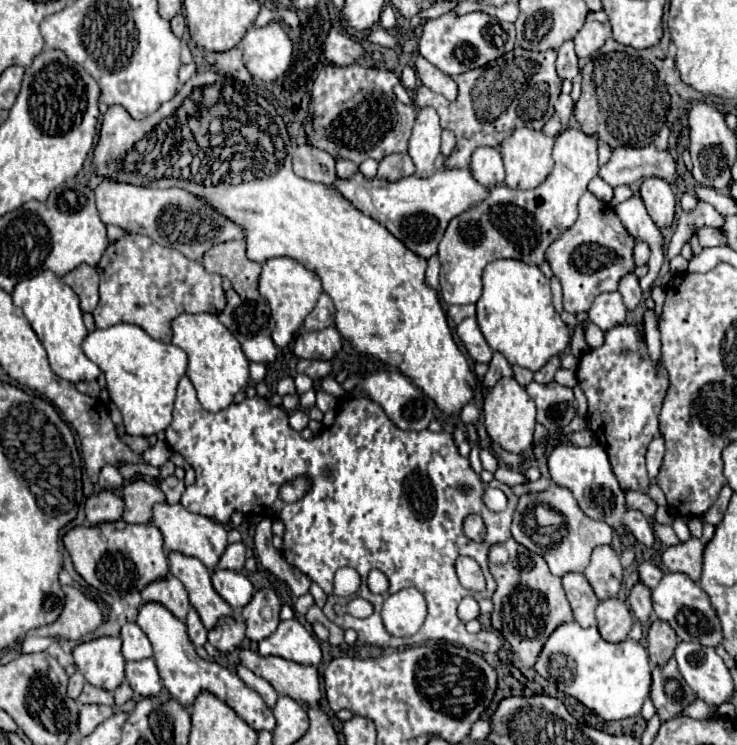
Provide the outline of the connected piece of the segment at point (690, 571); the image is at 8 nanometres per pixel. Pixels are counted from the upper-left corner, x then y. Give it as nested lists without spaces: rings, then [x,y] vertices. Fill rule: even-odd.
[[[690,538],[684,544],[666,548],[662,554],[662,562],[670,568],[670,572],[682,572],[690,580],[698,582],[702,576],[702,554],[704,544],[698,538]]]

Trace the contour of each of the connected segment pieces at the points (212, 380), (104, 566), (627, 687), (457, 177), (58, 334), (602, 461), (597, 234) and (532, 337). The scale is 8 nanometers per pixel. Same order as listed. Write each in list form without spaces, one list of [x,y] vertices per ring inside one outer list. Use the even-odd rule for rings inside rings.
[[[182,314],[172,322],[172,344],[180,346],[188,354],[188,378],[192,380],[200,404],[218,412],[232,404],[234,394],[244,390],[248,384],[248,358],[242,352],[240,342],[232,336],[232,332],[218,320],[216,314]]]
[[[118,520],[98,526],[78,526],[64,536],[64,546],[72,556],[76,572],[90,586],[114,598],[132,590],[142,592],[148,584],[166,578],[170,570],[162,532],[154,524],[126,524]]]
[[[576,622],[562,624],[552,632],[534,670],[546,680],[554,680],[558,690],[574,696],[608,722],[638,716],[652,684],[648,652],[640,642],[612,644],[600,636],[598,628],[582,628]]]
[[[438,170],[430,178],[404,178],[398,182],[386,182],[380,178],[364,178],[360,172],[352,180],[338,178],[334,188],[342,192],[360,212],[380,222],[392,236],[396,236],[408,250],[428,260],[438,252],[438,244],[452,218],[460,216],[468,208],[480,204],[488,196],[488,188],[476,182],[470,170]]]
[[[52,270],[40,272],[38,276],[30,280],[22,280],[14,288],[12,300],[16,306],[24,310],[24,316],[28,318],[30,326],[34,328],[36,336],[40,338],[42,346],[48,352],[48,360],[56,376],[60,376],[62,380],[74,382],[74,384],[80,380],[90,382],[100,376],[100,368],[80,348],[82,340],[88,336],[88,330],[82,322],[82,310],[80,310],[78,296],[70,286],[62,284],[62,280]]]
[[[568,444],[556,446],[548,456],[548,474],[554,484],[568,488],[574,494],[574,498],[584,514],[588,514],[594,520],[604,520],[616,532],[628,530],[642,546],[654,548],[656,538],[654,538],[652,526],[648,524],[648,520],[642,512],[626,508],[624,492],[612,472],[608,454],[602,446],[590,446],[590,448],[578,448],[578,446],[568,446]]]
[[[586,192],[580,200],[580,216],[576,224],[564,232],[546,252],[548,264],[564,290],[564,310],[570,314],[588,312],[592,300],[602,292],[618,290],[618,282],[636,270],[632,248],[638,244],[634,236],[620,224],[612,206]]]
[[[496,260],[486,266],[482,282],[484,294],[476,304],[476,316],[492,350],[500,352],[510,364],[518,364],[532,372],[544,368],[552,356],[566,352],[572,330],[554,310],[550,280],[538,266],[528,266],[520,260]]]

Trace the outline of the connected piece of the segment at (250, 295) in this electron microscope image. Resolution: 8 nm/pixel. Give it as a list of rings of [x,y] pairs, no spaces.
[[[232,240],[224,244],[216,244],[210,248],[202,264],[208,272],[216,272],[224,278],[228,278],[234,286],[234,290],[244,300],[258,300],[258,276],[262,266],[256,262],[250,262],[246,258],[246,242],[244,240]]]

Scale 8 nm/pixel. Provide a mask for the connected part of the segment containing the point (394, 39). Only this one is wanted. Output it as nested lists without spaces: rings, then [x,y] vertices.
[[[380,28],[374,30],[374,32],[370,32],[368,34],[368,40],[374,42],[374,44],[380,44],[380,46],[388,46],[388,48],[394,48],[394,46],[400,44],[400,38],[398,36],[394,36],[390,32],[382,32]]]

